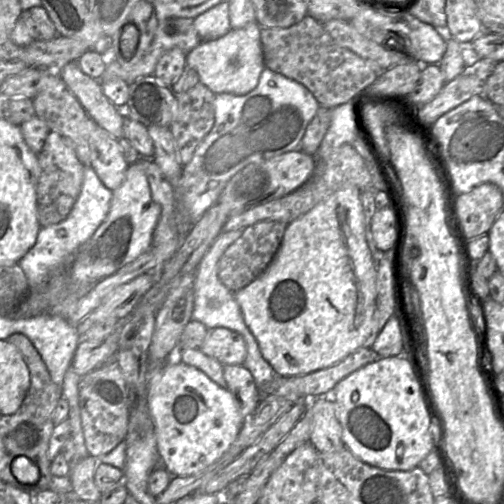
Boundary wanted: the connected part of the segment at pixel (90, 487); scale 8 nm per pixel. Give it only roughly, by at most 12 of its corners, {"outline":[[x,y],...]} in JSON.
{"outline":[[88,455],[70,470],[73,490],[81,500],[96,502],[102,492],[94,481],[99,464]]}

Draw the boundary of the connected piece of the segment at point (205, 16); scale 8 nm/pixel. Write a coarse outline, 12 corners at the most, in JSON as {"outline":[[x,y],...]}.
{"outline":[[223,1],[194,18],[201,42],[232,29],[228,2]]}

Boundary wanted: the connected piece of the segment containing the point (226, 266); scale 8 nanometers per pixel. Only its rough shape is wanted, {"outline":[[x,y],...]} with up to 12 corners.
{"outline":[[288,224],[244,228],[218,261],[232,292],[271,263]]}

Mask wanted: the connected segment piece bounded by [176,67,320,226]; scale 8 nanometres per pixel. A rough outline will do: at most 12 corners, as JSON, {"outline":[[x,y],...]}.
{"outline":[[267,67],[215,95],[213,128],[183,166],[191,226],[245,166],[300,150],[319,107]]}

